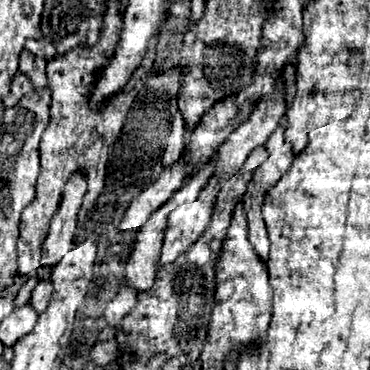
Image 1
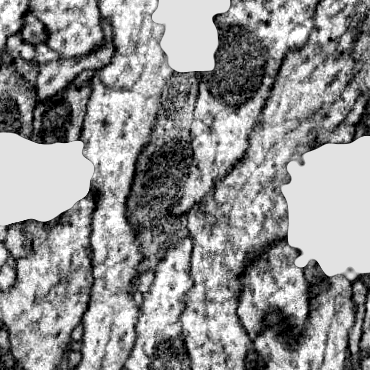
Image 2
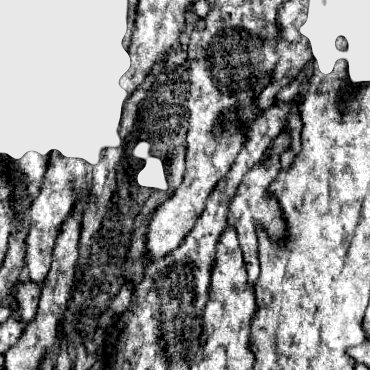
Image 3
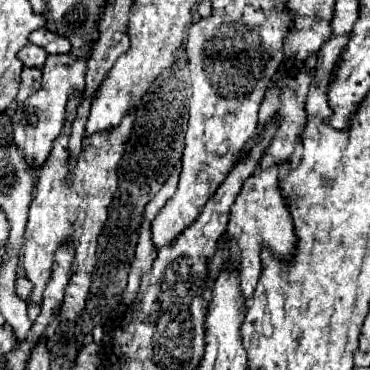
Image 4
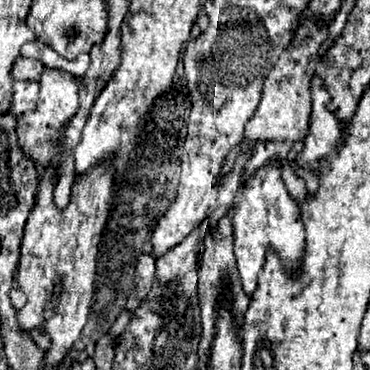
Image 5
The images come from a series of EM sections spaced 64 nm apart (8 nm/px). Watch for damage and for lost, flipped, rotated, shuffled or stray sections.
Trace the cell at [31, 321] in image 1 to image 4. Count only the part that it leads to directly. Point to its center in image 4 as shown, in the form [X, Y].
[0, 342]

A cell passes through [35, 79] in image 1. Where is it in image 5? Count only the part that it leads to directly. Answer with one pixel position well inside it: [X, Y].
[30, 69]

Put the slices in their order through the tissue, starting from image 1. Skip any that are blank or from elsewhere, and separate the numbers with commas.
1, 3, 4, 5, 2

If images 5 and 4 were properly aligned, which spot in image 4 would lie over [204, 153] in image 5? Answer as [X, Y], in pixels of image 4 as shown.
[207, 138]

